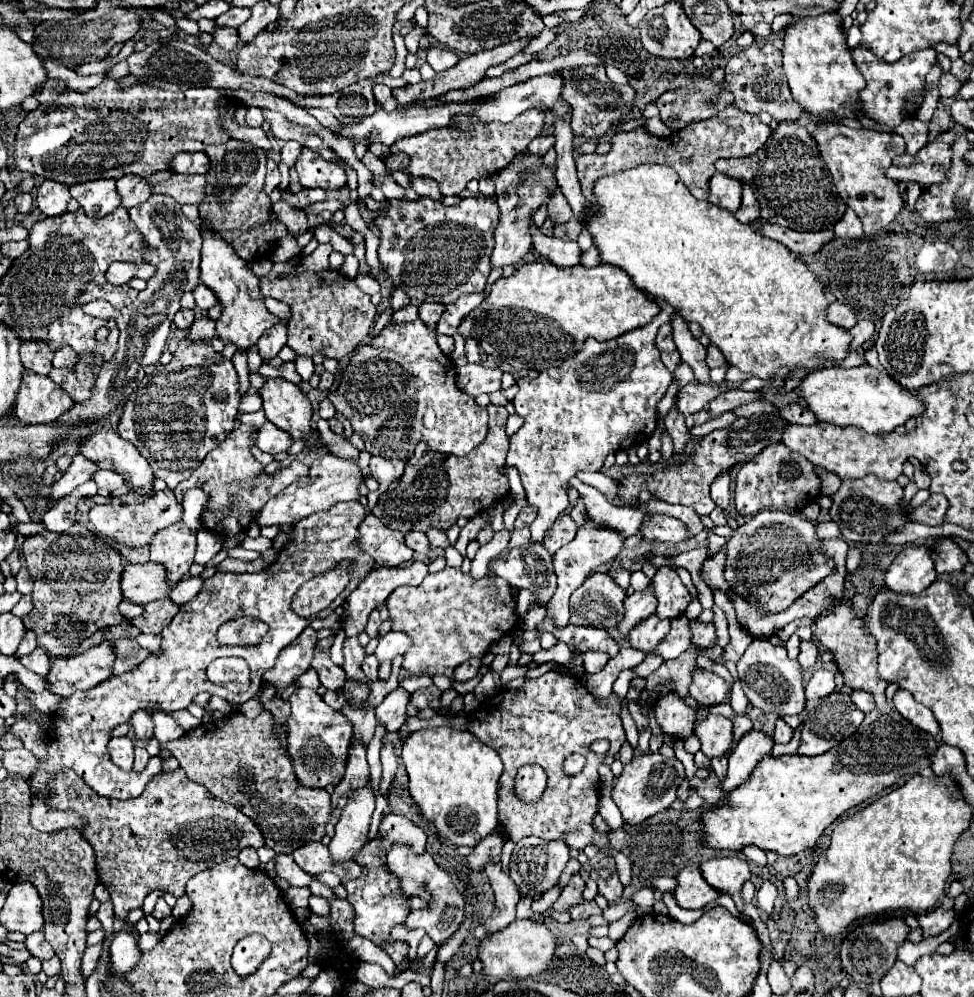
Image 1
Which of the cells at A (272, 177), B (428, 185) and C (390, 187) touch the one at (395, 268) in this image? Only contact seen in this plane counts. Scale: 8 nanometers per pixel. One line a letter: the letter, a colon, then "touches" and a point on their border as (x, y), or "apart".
A: apart
B: touches (430, 197)
C: touches (396, 198)

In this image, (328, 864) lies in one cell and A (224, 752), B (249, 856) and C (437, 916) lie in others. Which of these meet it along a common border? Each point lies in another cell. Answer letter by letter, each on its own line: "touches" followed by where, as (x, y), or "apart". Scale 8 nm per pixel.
A: touches (305, 844)
B: apart
C: apart

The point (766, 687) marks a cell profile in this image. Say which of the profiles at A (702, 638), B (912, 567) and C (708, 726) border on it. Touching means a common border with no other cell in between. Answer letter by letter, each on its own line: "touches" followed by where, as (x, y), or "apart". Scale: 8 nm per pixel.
A: apart
B: apart
C: apart

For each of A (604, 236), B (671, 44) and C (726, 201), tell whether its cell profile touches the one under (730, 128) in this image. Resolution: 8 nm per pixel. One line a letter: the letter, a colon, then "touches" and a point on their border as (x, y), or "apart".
A: touches (647, 164)
B: apart
C: touches (708, 185)

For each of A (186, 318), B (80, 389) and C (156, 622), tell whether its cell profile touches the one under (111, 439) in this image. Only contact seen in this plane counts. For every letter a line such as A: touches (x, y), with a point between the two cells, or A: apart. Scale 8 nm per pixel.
A: apart
B: apart
C: apart

